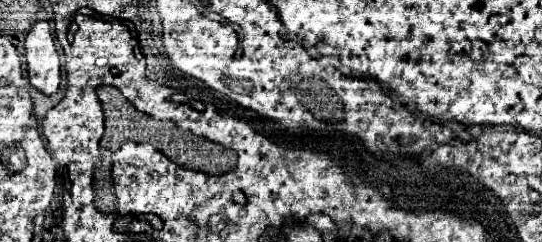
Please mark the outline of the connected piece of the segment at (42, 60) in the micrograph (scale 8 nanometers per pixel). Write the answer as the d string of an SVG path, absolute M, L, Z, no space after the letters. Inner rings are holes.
M38 21L26 35L24 45L16 47L16 50L22 63L22 74L27 83L46 95L56 93L60 85L60 59L58 59L48 23Z

